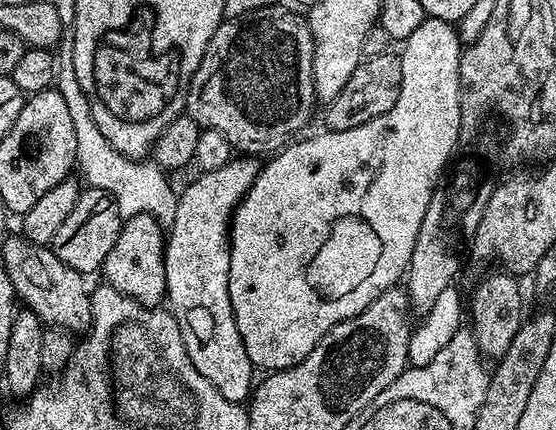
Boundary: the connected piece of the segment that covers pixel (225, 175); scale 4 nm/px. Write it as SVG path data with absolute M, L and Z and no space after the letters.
M254 157L231 158L224 169L201 172L195 183L180 191L175 219L168 225L164 273L168 310L180 325L184 349L196 365L196 373L228 401L245 404L255 386L256 368L244 349L236 317L232 313L232 297L228 293L230 268L230 224L234 210L252 189L260 170Z

